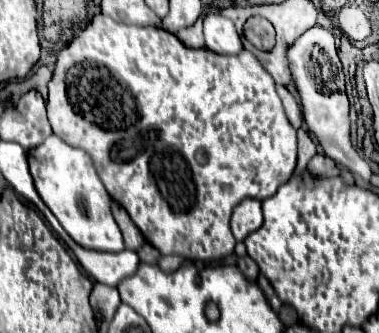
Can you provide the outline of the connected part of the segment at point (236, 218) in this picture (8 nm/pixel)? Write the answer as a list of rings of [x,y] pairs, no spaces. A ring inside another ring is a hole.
[[[243,200],[231,216],[231,230],[235,240],[243,242],[249,232],[255,232],[263,224],[263,214],[261,214],[261,202],[259,200]]]

